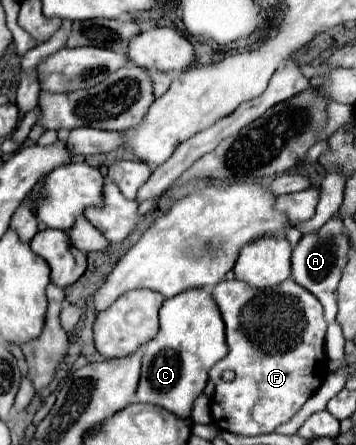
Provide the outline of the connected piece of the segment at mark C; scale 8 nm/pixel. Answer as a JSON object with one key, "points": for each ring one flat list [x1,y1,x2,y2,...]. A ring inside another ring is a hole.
{"points":[[190,288,190,292,166,298,160,308,158,336,144,350,136,402,156,404,178,416,190,416,194,398,208,382,208,370,226,354,224,320,208,290]]}

